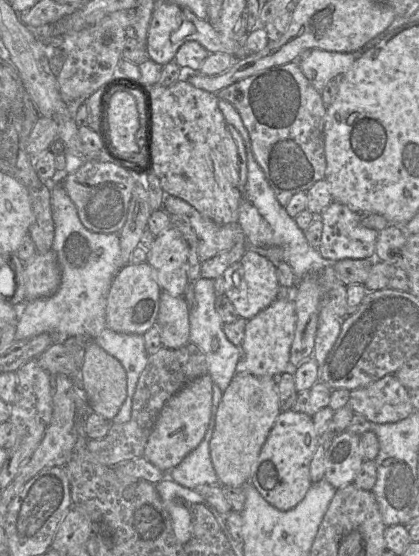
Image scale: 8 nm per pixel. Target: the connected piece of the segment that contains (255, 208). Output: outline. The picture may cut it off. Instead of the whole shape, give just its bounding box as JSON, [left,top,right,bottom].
[218,99,329,282]

